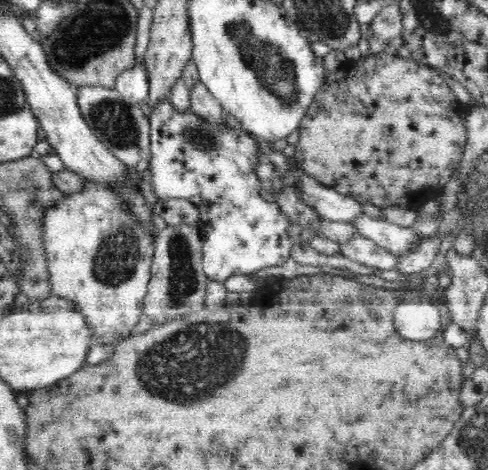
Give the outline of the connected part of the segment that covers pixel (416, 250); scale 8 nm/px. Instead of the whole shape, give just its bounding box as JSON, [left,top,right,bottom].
[395,234,440,274]

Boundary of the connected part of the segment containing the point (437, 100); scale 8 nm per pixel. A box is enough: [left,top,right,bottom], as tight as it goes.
[296,51,468,211]

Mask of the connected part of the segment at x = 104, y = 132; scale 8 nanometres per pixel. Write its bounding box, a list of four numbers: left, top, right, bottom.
[77,86,151,168]

